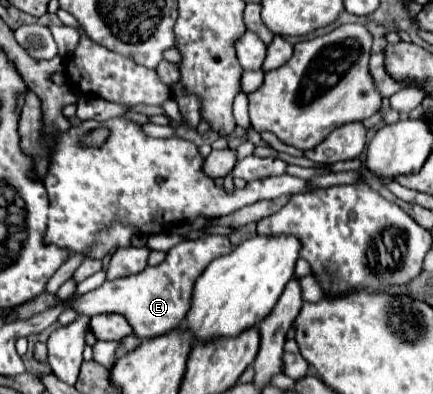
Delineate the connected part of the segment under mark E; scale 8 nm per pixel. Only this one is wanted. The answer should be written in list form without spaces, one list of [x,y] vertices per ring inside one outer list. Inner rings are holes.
[[[201,235],[193,241],[181,241],[169,249],[165,261],[157,267],[145,267],[141,273],[121,277],[115,281],[105,281],[101,287],[75,299],[73,307],[79,315],[99,315],[99,313],[119,313],[133,327],[133,335],[139,339],[151,339],[163,335],[171,329],[183,325],[183,319],[191,307],[195,279],[207,269],[207,265],[231,253],[231,243],[223,235]]]

